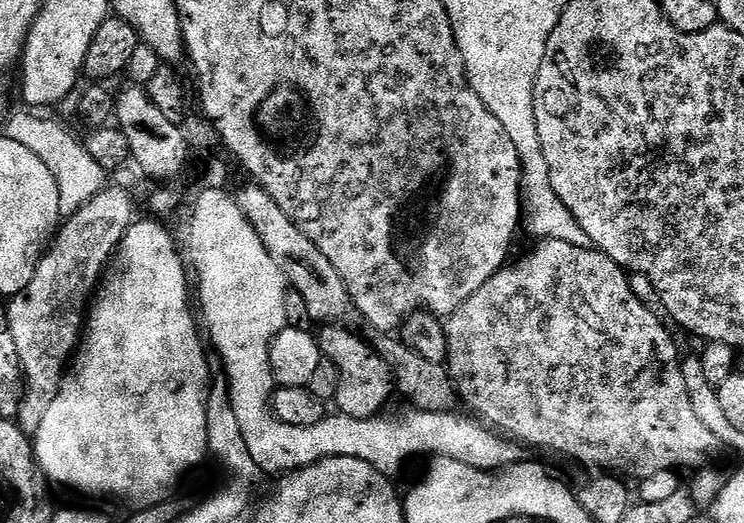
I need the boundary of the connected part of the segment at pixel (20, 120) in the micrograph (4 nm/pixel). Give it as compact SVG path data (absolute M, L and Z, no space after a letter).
M24 110L16 111L5 121L4 134L11 141L21 143L26 150L31 150L46 165L46 170L53 175L58 186L58 206L61 217L73 216L90 198L96 196L107 187L108 172L103 169L89 152L85 145L62 124L42 114Z

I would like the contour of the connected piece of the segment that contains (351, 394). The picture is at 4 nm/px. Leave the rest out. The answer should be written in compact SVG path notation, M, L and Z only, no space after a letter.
M324 326L319 329L318 343L321 357L334 369L336 378L336 391L334 393L335 411L342 416L358 418L359 420L370 420L379 417L384 407L388 404L392 392L394 396L394 381L388 364L376 353L375 347L368 344L360 336L355 336L353 329L348 326Z

